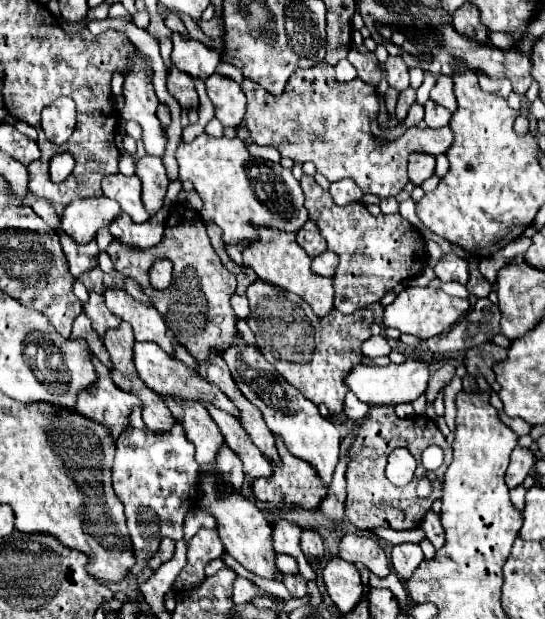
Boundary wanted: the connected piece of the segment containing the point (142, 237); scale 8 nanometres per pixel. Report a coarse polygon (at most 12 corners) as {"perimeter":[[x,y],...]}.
{"perimeter":[[168,210],[142,224],[121,212],[109,232],[131,246],[155,246]]}

